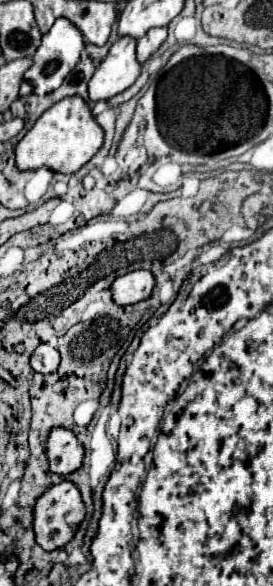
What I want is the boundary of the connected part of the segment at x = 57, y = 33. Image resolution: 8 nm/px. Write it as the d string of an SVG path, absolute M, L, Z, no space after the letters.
M57 18L55 24L51 26L51 30L43 36L43 42L33 56L33 66L25 72L25 80L33 86L33 92L43 96L43 94L49 94L49 92L57 90L63 84L65 76L79 62L79 56L81 56L83 48L85 48L83 34L67 18Z

